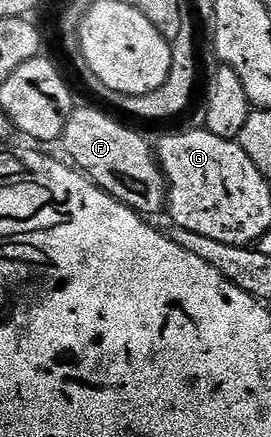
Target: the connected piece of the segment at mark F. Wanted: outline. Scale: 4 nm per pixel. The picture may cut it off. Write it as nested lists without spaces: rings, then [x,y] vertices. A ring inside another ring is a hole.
[[[81,106],[70,111],[60,139],[60,146],[66,149],[65,157],[117,202],[124,203],[143,216],[158,214],[161,210],[163,213],[168,206],[166,177],[158,165],[151,143],[149,146],[136,131],[121,126],[117,122],[119,119],[105,109],[93,110],[90,106]]]

